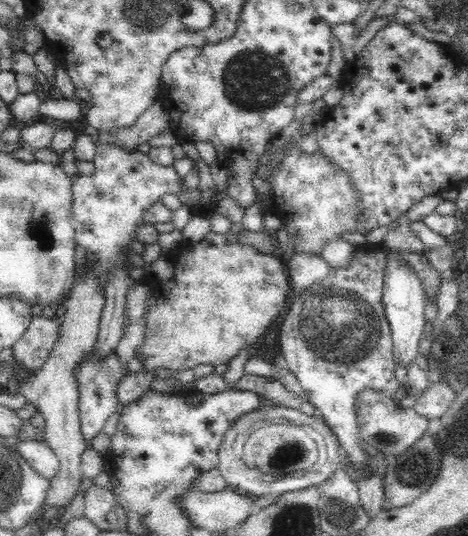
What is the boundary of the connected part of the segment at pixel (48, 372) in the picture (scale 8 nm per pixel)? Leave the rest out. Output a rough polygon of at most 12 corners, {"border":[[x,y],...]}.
{"border":[[84,270],[60,340],[17,382],[60,461],[45,504],[78,494],[86,441],[74,368],[97,344],[105,292]]}

